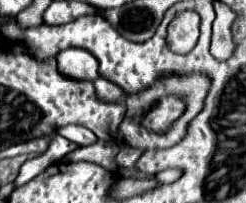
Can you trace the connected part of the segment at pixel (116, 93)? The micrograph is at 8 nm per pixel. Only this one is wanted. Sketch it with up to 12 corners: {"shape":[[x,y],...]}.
{"shape":[[104,78],[94,82],[96,98],[102,102],[124,102],[122,90]]}

